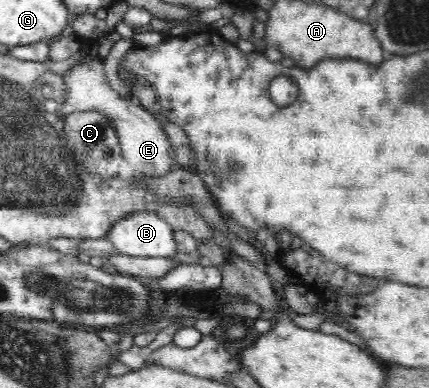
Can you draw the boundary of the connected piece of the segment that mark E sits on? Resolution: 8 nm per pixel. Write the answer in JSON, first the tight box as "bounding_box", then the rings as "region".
{"bounding_box":[58,62,175,176],"region":[[[91,62],[84,66],[73,66],[66,74],[61,74],[65,88],[58,111],[64,116],[75,111],[103,111],[109,115],[111,123],[115,126],[115,133],[119,139],[123,158],[133,166],[133,170],[143,171],[143,174],[163,176],[171,173],[175,168],[173,164],[173,146],[161,124],[155,117],[140,104],[122,100],[117,91],[104,80],[105,72],[102,62]]]}

